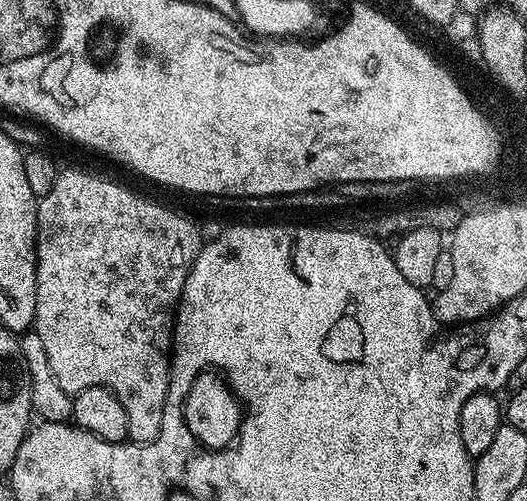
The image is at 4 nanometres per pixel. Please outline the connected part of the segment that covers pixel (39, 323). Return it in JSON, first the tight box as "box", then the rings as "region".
{"box":[33,167,201,444],"region":[[[64,167],[59,173],[57,182],[53,182],[53,190],[49,190],[49,194],[38,197],[37,207],[35,209],[37,214],[37,226],[35,227],[35,273],[37,274],[37,310],[35,311],[35,322],[33,331],[41,334],[41,343],[45,346],[45,354],[49,358],[49,366],[53,370],[55,380],[61,386],[61,390],[65,390],[68,394],[74,394],[85,390],[89,386],[105,386],[113,390],[119,398],[121,404],[125,406],[125,412],[129,414],[129,437],[137,444],[151,444],[154,440],[159,439],[161,434],[161,418],[165,414],[165,402],[169,394],[169,382],[171,381],[171,354],[173,351],[173,337],[175,335],[175,314],[179,307],[179,300],[183,298],[183,287],[187,281],[187,275],[191,269],[191,263],[199,256],[201,247],[201,239],[199,236],[199,225],[195,220],[191,221],[189,217],[182,216],[179,212],[174,212],[171,208],[166,208],[163,204],[158,204],[155,200],[146,200],[143,196],[138,196],[135,192],[130,192],[127,188],[122,188],[119,184],[114,184],[111,180],[106,180],[103,176],[94,176],[91,172],[82,172],[79,168]]]}

